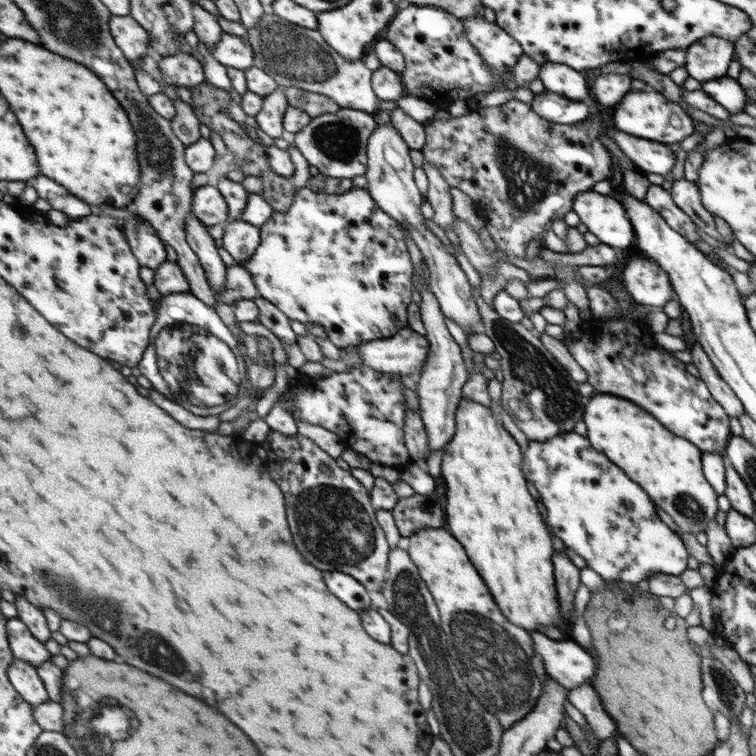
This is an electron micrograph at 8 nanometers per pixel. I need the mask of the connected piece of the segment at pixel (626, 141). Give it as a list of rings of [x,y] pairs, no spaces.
[[[614,132],[614,140],[638,170],[645,174],[664,176],[676,163],[675,154],[663,143],[630,136],[624,132]]]

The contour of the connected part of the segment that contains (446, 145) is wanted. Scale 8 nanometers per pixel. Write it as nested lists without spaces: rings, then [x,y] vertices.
[[[511,99],[506,103],[483,107],[479,111],[471,111],[462,116],[450,117],[448,120],[440,120],[432,117],[424,123],[425,145],[421,149],[425,162],[430,162],[437,167],[442,178],[451,188],[460,189],[466,193],[472,201],[486,206],[488,224],[492,224],[490,236],[495,245],[506,254],[509,263],[518,266],[532,277],[533,280],[555,278],[561,284],[568,300],[584,312],[590,308],[586,283],[580,276],[576,276],[576,266],[554,266],[543,262],[538,256],[533,261],[525,258],[526,247],[530,240],[538,239],[541,242],[540,249],[546,244],[543,240],[543,232],[552,228],[556,219],[563,219],[564,214],[574,210],[574,201],[581,193],[592,190],[596,182],[608,179],[610,176],[610,154],[600,142],[598,134],[601,128],[591,117],[586,117],[586,124],[561,124],[552,123],[542,115],[530,110],[528,104]]]

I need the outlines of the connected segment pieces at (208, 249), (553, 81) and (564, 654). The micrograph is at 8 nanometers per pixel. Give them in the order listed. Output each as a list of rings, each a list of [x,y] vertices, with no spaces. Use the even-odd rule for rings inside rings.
[[[195,213],[188,218],[188,242],[199,254],[212,287],[215,288],[218,297],[221,297],[227,289],[227,267],[218,254],[217,242],[210,235],[208,226]]]
[[[557,62],[542,63],[538,79],[543,83],[546,91],[576,102],[589,102],[590,92],[584,76],[571,66]]]
[[[531,631],[535,650],[544,659],[548,677],[567,690],[588,683],[596,672],[596,658],[574,640],[551,640],[539,631]]]

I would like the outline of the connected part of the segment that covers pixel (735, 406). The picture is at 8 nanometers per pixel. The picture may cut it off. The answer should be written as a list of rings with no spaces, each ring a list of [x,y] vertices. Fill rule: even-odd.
[[[696,342],[690,352],[692,354],[692,364],[695,364],[696,368],[698,368],[700,378],[710,390],[714,400],[719,402],[723,406],[723,410],[734,416],[734,418],[742,416],[745,409],[739,396],[732,390],[731,386],[728,386],[719,371],[715,369],[714,363],[703,347]]]

